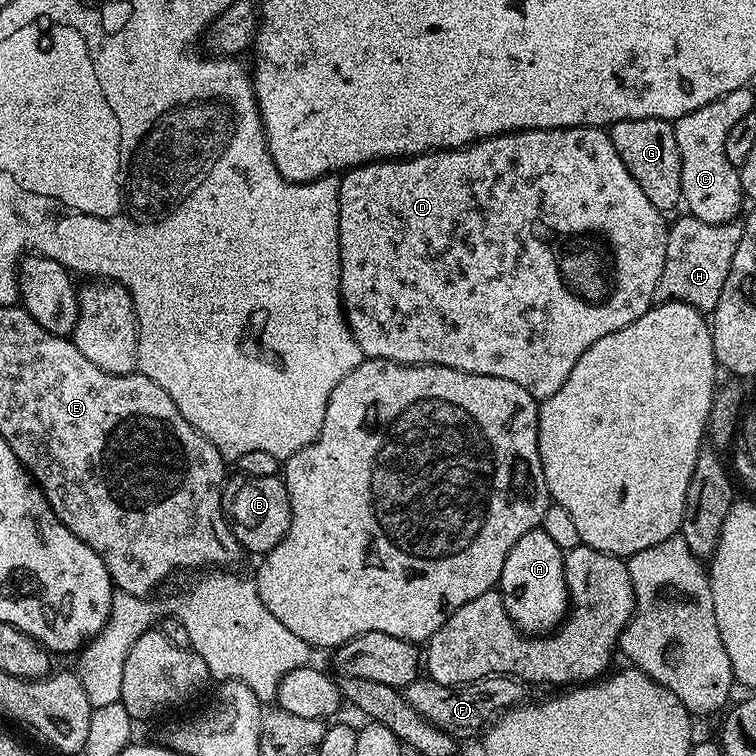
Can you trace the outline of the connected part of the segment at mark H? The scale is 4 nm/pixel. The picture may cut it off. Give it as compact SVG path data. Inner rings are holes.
M690 214L680 216L668 229L666 242L666 262L662 266L662 278L658 278L658 286L654 290L654 301L677 300L694 306L699 312L711 314L718 306L718 298L722 298L722 286L726 286L726 278L730 274L730 262L734 262L734 250L738 250L738 242L742 238L743 223L711 224L702 222Z

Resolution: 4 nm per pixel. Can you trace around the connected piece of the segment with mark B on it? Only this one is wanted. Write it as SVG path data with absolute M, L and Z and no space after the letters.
M235 475L227 477L222 494L224 517L228 520L228 525L232 527L234 538L240 543L245 553L263 554L274 550L274 546L282 542L292 517L290 498L283 479L279 475L266 478Z

